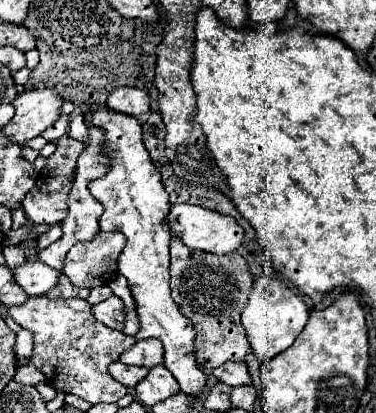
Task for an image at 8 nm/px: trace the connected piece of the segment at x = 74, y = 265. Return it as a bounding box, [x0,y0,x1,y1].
[62,233,124,287]

